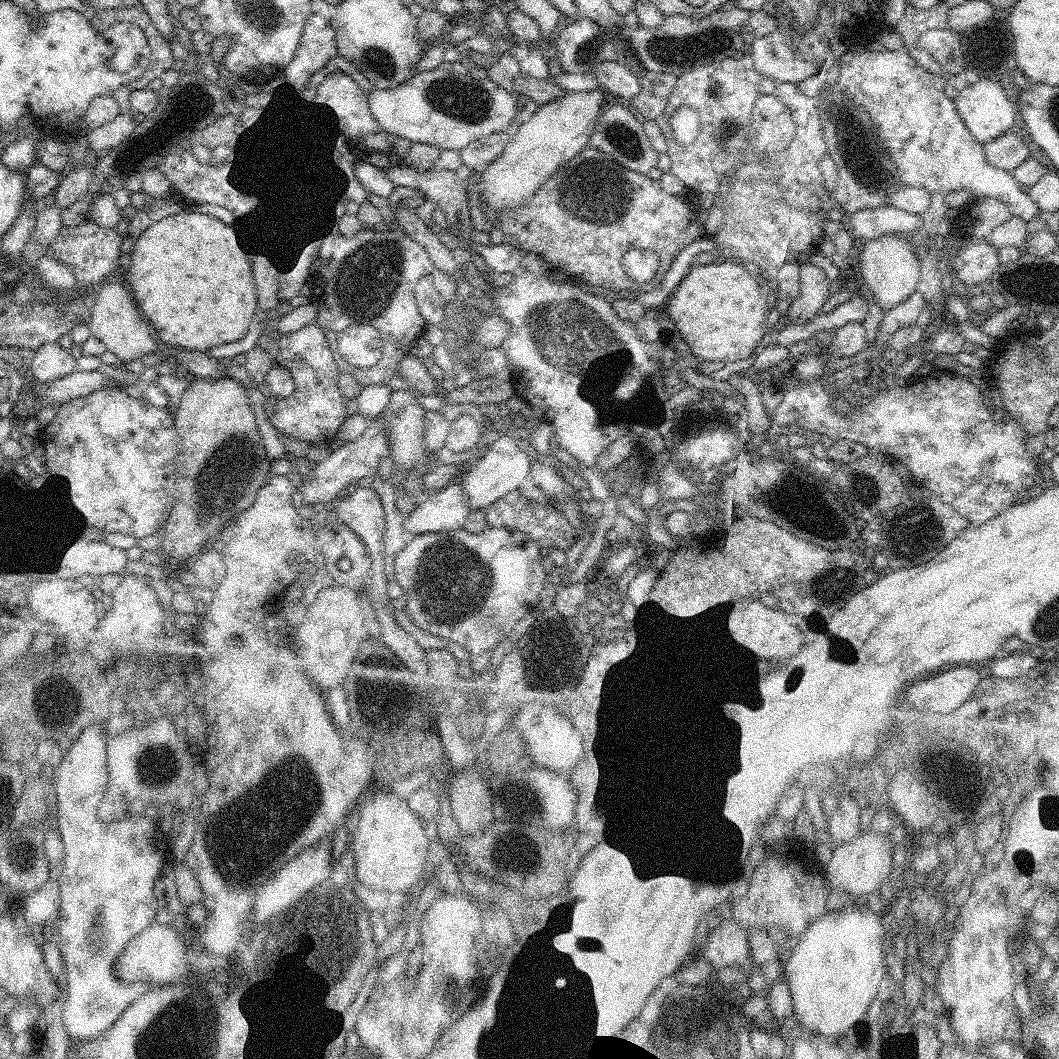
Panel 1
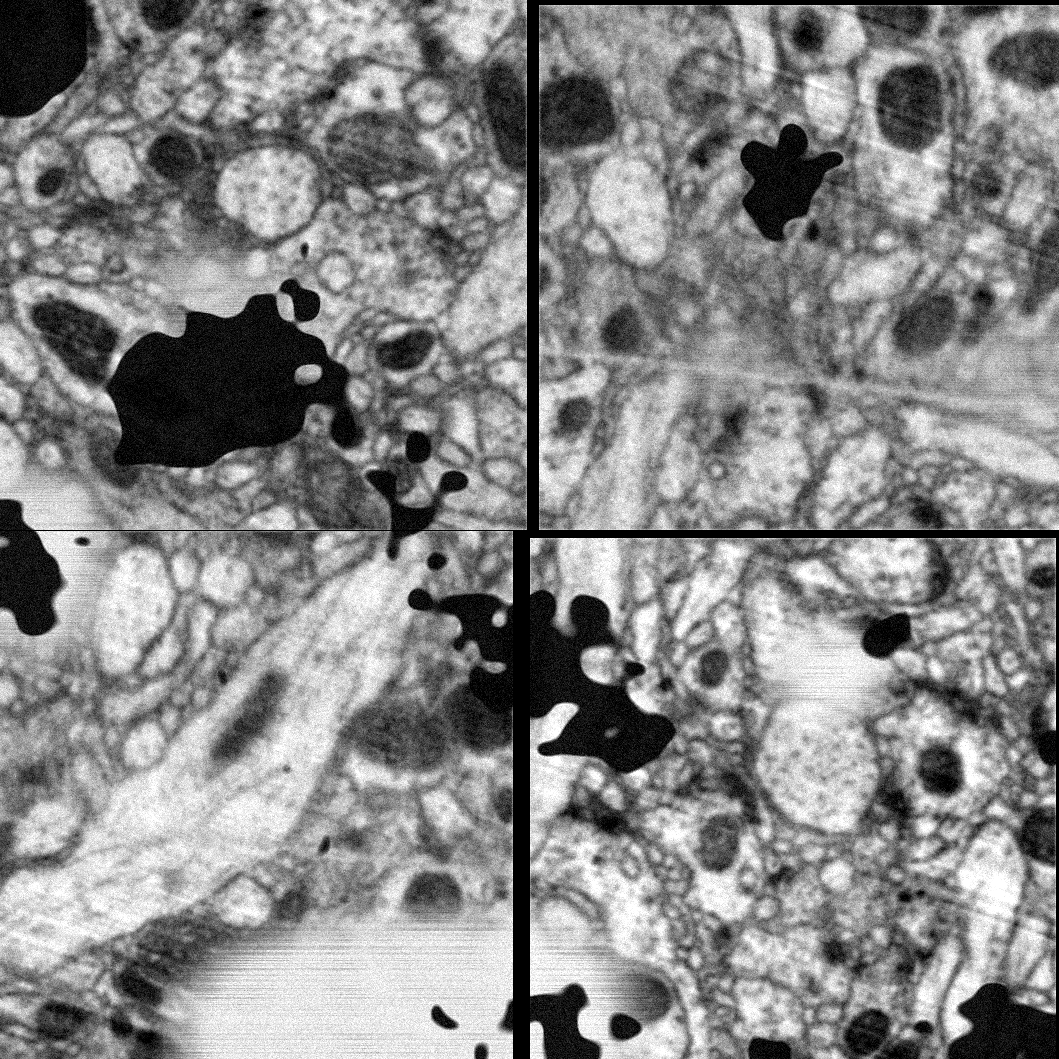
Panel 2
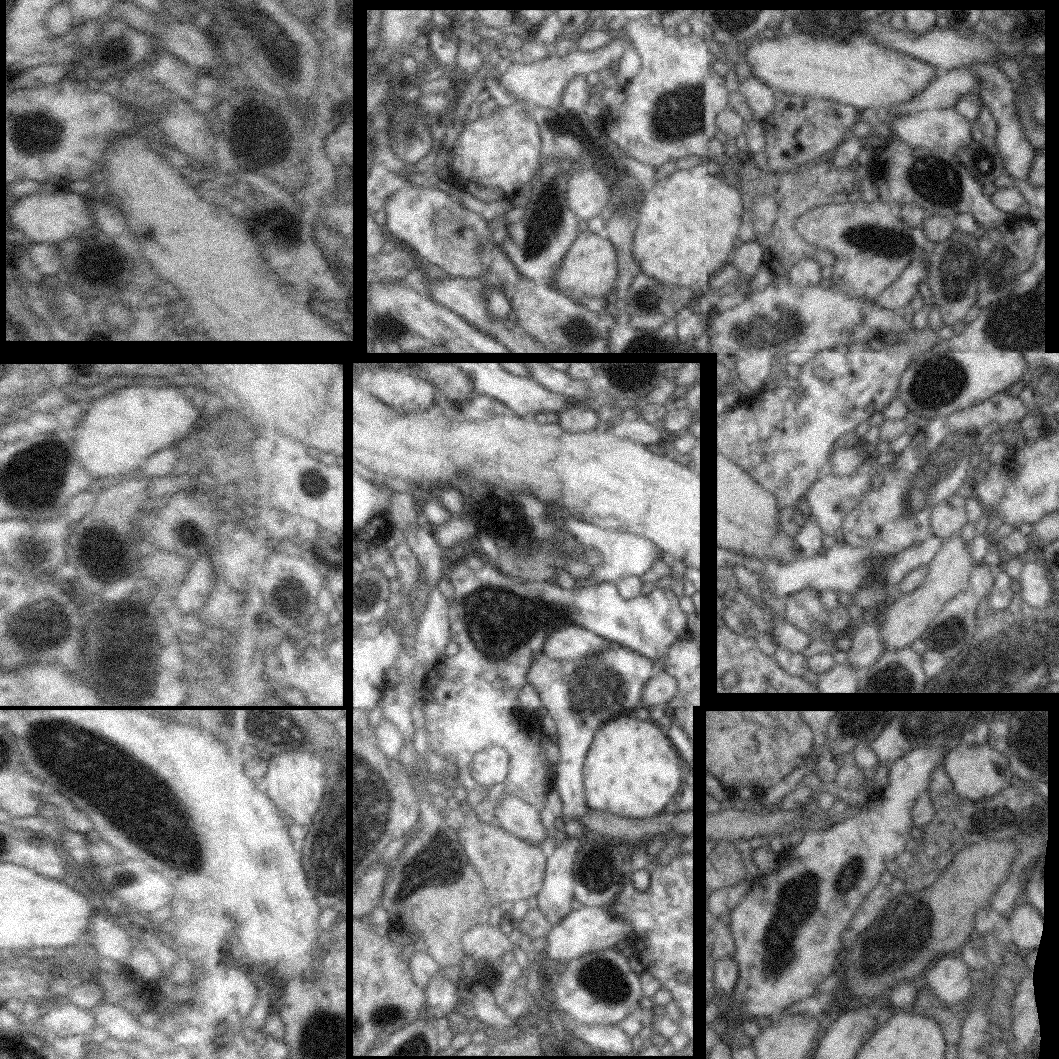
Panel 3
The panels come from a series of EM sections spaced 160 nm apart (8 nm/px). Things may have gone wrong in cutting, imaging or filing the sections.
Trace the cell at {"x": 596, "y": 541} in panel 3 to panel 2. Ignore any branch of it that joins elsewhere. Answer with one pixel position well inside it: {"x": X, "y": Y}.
{"x": 502, "y": 199}

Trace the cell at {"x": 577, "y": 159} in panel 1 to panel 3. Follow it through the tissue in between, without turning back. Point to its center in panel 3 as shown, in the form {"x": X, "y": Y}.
{"x": 749, "y": 737}

